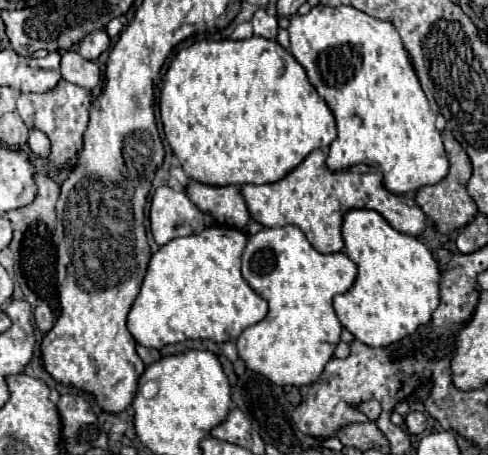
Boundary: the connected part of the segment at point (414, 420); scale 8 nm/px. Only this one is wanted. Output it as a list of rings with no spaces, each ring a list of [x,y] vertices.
[[[411,411],[411,413],[407,413],[407,417],[405,417],[405,427],[407,427],[407,431],[413,433],[413,435],[423,433],[425,427],[427,427],[425,415],[419,413],[419,411]]]

